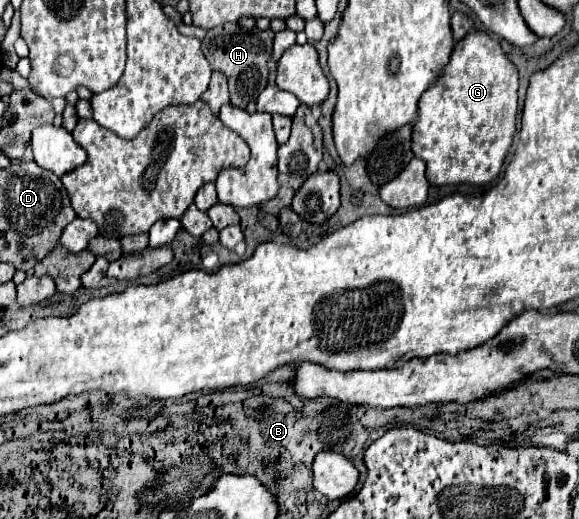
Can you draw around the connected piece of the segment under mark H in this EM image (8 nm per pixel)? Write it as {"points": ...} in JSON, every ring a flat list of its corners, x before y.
{"points":[[215,27,209,29,203,39,203,55,207,57,211,69,221,71,229,79,229,93,231,103,239,109,245,109,249,101,257,99,257,93,265,89,269,77,269,59,271,59,271,45,273,37,271,31,257,31,257,29,231,29,231,27]]}

